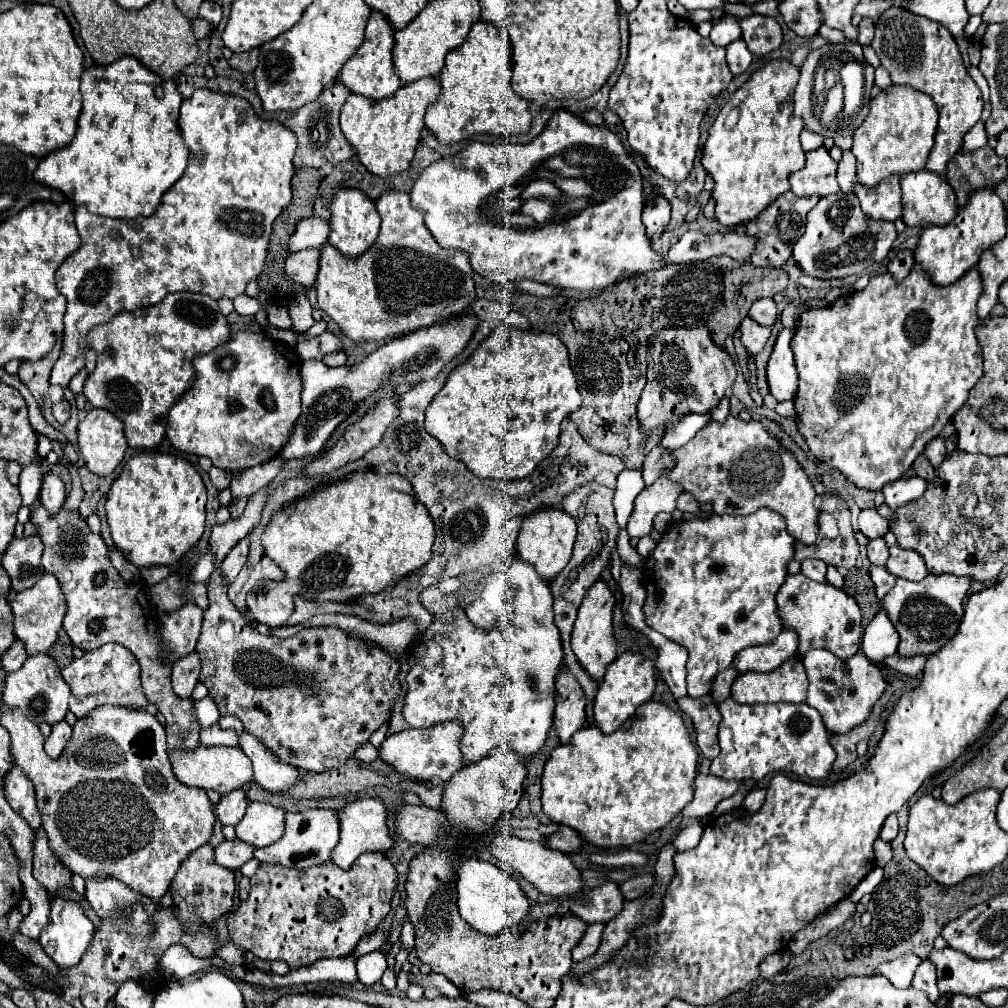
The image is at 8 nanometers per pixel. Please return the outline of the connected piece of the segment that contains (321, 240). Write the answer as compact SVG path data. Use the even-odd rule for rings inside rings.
M311 216L305 218L303 222L297 224L297 230L291 234L289 238L289 250L297 252L303 248L319 248L323 244L327 244L327 236L331 232L331 226L327 220Z

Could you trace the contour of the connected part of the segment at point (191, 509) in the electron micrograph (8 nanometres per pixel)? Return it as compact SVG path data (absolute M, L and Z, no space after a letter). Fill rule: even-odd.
M143 452L127 460L107 494L107 522L117 550L135 566L179 562L203 536L207 492L197 470L183 458Z

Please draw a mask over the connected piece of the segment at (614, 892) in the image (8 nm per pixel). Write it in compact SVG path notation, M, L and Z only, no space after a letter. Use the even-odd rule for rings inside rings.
M615 882L587 888L581 898L571 900L571 912L585 922L609 922L623 910L623 896Z

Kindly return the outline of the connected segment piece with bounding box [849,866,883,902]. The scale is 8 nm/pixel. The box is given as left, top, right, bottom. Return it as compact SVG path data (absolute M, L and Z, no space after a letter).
M877 866L877 868L873 868L873 870L857 884L857 888L853 890L853 894L851 894L849 898L851 898L853 902L859 902L865 894L871 894L871 892L875 890L875 886L877 886L881 880L883 880L883 868Z

